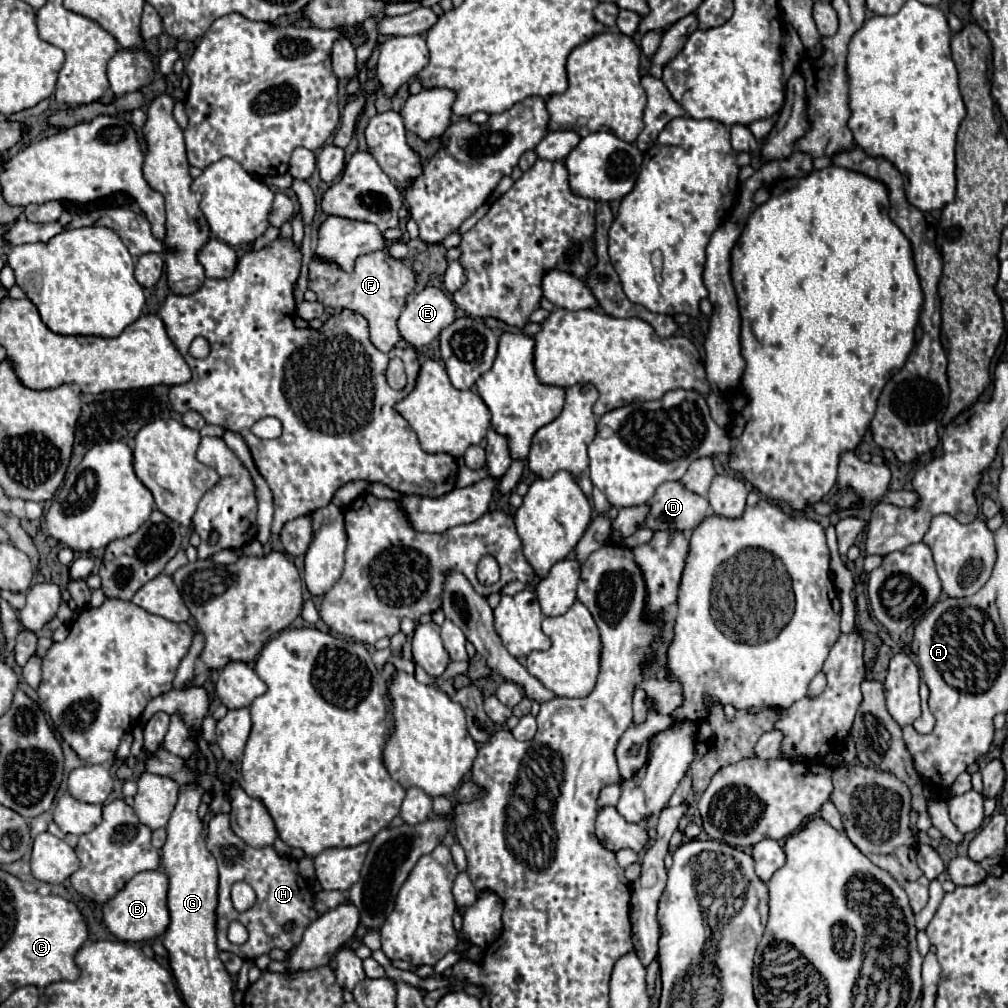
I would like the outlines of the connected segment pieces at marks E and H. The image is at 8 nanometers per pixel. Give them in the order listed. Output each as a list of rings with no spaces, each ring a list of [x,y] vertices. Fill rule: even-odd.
[[[426,287],[408,299],[400,317],[400,333],[414,347],[428,345],[454,321],[454,313],[456,305],[446,291]]]
[[[214,815],[208,825],[206,835],[208,851],[218,861],[220,885],[218,885],[218,907],[216,907],[216,939],[220,951],[230,951],[242,959],[256,959],[260,955],[270,953],[274,947],[290,953],[302,939],[304,929],[318,917],[314,909],[314,897],[308,889],[306,881],[300,877],[296,869],[296,861],[282,857],[274,847],[254,849],[246,845],[238,835],[234,835],[230,827],[228,815]],[[236,881],[246,881],[256,891],[256,905],[244,913],[238,913],[230,901],[230,889]],[[232,921],[240,921],[248,929],[248,941],[244,945],[232,945],[226,939],[228,925]],[[294,923],[294,931],[286,933],[284,925]]]

